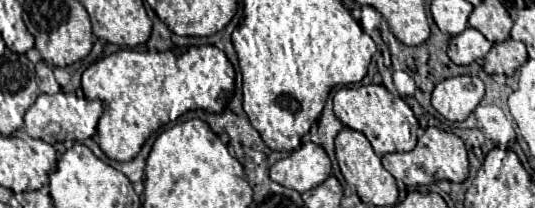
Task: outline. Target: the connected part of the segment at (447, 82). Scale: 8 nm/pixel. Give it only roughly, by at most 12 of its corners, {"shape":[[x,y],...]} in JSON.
{"shape":[[471,75],[435,85],[431,105],[449,121],[463,121],[485,93]]}

